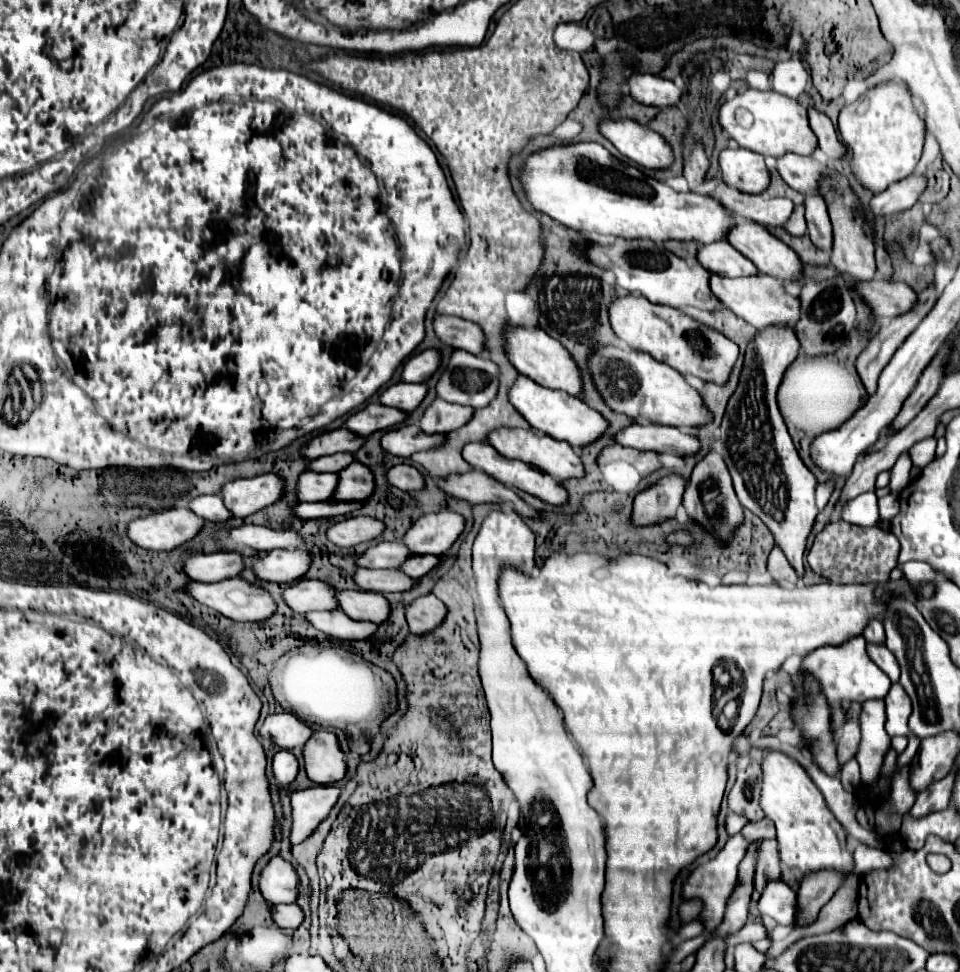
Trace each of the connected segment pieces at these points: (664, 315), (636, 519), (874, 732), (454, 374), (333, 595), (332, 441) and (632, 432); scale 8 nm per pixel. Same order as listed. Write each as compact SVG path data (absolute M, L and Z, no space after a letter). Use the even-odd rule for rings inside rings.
M617 296L609 306L609 320L617 338L629 344L633 350L645 352L655 360L669 364L677 372L693 374L703 382L725 384L739 358L739 346L735 342L727 342L727 338L717 330L693 320L681 310L651 304L643 296Z
M669 476L659 480L655 486L643 490L635 496L631 522L635 526L653 526L663 520L675 518L685 492L685 480L679 476Z
M865 700L859 714L861 742L855 754L861 766L863 784L873 784L879 776L883 756L891 746L891 738L885 732L885 702L883 700Z
M455 350L437 382L437 396L453 404L483 408L497 396L497 384L499 384L499 366L495 362L491 362L489 358L469 354L465 350Z
M301 580L287 588L283 594L285 602L299 614L313 610L337 610L337 590L321 580Z
M339 428L327 434L321 434L317 438L313 438L305 448L303 454L309 460L321 458L321 456L331 456L337 452L357 452L363 446L365 438L361 438L359 434L353 434L349 428Z
M633 424L617 434L617 444L637 448L637 450L653 450L653 452L671 452L679 456L697 454L701 442L695 434L673 426L655 426L655 424Z

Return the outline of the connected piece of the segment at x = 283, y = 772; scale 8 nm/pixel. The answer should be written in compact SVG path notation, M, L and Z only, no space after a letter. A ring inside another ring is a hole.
M279 750L273 758L273 776L275 776L275 780L283 788L287 788L297 778L297 772L299 772L297 758L287 750Z

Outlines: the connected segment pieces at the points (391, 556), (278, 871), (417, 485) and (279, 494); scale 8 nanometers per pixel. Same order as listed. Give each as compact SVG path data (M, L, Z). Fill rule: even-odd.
M379 542L367 548L367 552L357 560L363 568L399 568L413 552L403 542Z
M281 856L273 858L261 872L261 892L271 904L293 904L299 896L299 876Z
M399 464L395 468L389 470L387 474L389 484L405 490L405 492L415 492L415 490L423 490L425 488L425 478L423 474L409 464Z
M261 474L257 478L235 480L223 486L221 498L237 518L255 514L285 496L283 478L277 474Z

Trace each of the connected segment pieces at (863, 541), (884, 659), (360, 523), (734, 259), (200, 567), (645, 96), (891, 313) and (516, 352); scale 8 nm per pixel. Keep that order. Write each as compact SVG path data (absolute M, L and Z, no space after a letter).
M833 520L815 536L807 564L815 574L825 576L833 584L877 584L889 580L889 572L898 564L899 550L899 541L889 530L861 528L845 520Z
M867 644L867 652L873 658L873 662L891 678L891 682L899 682L899 664L889 652L889 648L877 648L873 644Z
M351 516L343 522L331 524L331 528L327 530L327 536L335 546L353 548L357 544L371 542L371 540L379 538L383 534L383 530L385 530L385 522L381 522L377 518Z
M713 242L699 248L699 262L705 270L717 276L757 276L759 270L747 260L739 250L735 250L729 242Z
M239 552L191 554L185 562L185 572L195 582L221 582L243 572L243 556Z
M633 74L629 76L627 86L629 86L629 94L637 102L659 106L659 108L677 106L683 94L675 82L665 80L661 76L653 76L653 74Z
M871 280L857 284L857 290L877 318L895 318L907 314L917 304L917 294L905 282Z
M519 326L519 328L507 328L505 336L507 336L509 360L523 376L531 378L533 382L537 382L545 388L561 390L561 392L567 392L569 396L575 396L575 398L579 398L583 394L583 378L577 368L577 362L557 340L549 338L547 332L543 332L541 328L529 330L529 328Z

